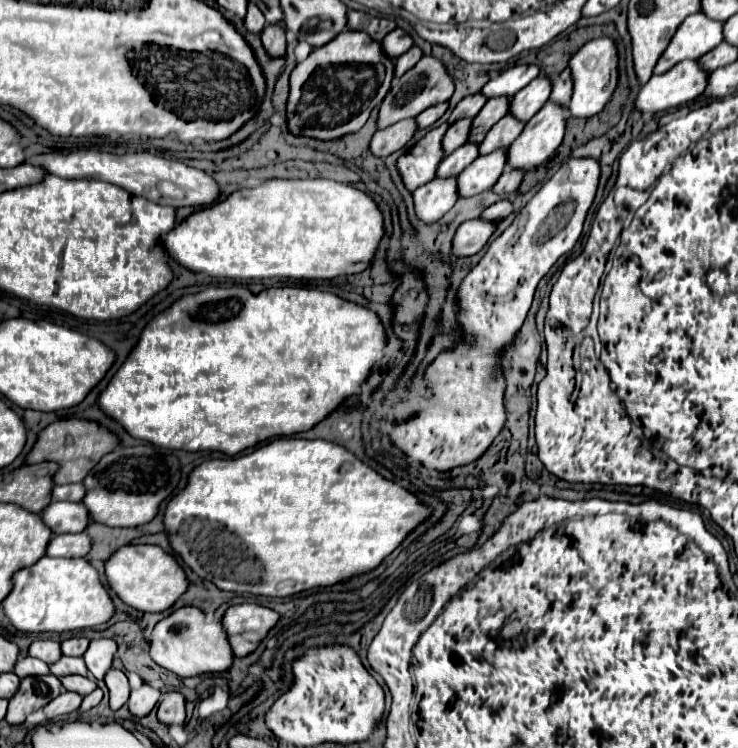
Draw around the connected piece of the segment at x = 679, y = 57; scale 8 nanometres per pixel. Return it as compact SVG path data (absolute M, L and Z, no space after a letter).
M694 13L682 21L678 33L674 33L674 39L670 39L670 45L654 65L654 73L660 75L680 61L698 59L700 55L708 53L720 43L722 43L722 23L708 19L702 13Z

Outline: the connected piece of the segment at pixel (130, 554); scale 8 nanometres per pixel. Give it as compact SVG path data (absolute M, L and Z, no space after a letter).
M126 545L114 551L114 555L104 563L104 575L110 589L130 607L138 611L160 613L166 611L188 587L184 569L176 559L164 553L156 545Z

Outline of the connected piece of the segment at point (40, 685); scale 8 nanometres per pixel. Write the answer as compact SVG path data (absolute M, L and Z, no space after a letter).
M42 675L42 677L24 677L20 681L18 691L8 703L6 721L10 725L20 725L24 719L36 711L42 709L46 703L50 703L58 693L62 691L62 683L54 675Z

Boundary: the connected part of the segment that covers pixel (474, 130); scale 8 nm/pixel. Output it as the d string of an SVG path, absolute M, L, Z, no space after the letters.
M504 97L488 99L486 105L482 107L482 111L474 117L474 127L470 127L468 141L470 143L482 143L488 129L508 113L508 103L510 103L510 99L504 99Z

